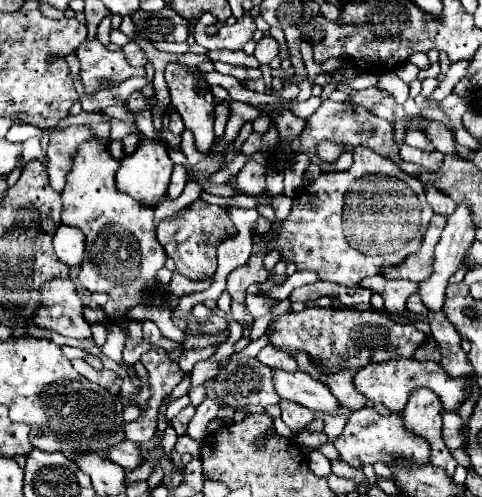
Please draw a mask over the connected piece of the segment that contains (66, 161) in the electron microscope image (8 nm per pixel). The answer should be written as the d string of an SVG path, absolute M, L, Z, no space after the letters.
M73 126L67 132L71 132L71 134L67 134L65 140L51 138L49 150L47 150L47 158L49 158L47 172L49 172L49 180L51 180L51 186L55 192L61 192L65 186L65 176L69 174L69 168L73 164L73 152L75 152L77 144L93 138L93 132L89 126Z

